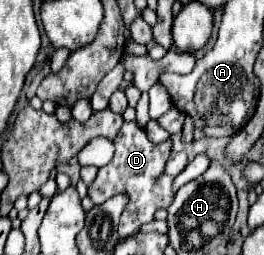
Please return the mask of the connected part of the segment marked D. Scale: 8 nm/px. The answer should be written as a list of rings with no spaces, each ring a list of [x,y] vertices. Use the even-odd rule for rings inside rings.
[[[126,122],[126,124],[122,124],[118,136],[114,138],[114,146],[116,146],[116,154],[114,154],[112,162],[98,168],[98,176],[90,184],[88,196],[92,198],[92,202],[100,202],[100,200],[104,202],[116,194],[128,196],[128,206],[122,212],[122,218],[118,224],[120,238],[126,238],[128,234],[138,232],[142,224],[152,222],[154,212],[158,208],[168,208],[174,200],[174,190],[172,190],[174,178],[164,176],[164,166],[166,166],[170,150],[172,150],[172,140],[152,144],[146,138],[144,128],[140,128],[136,122]]]

